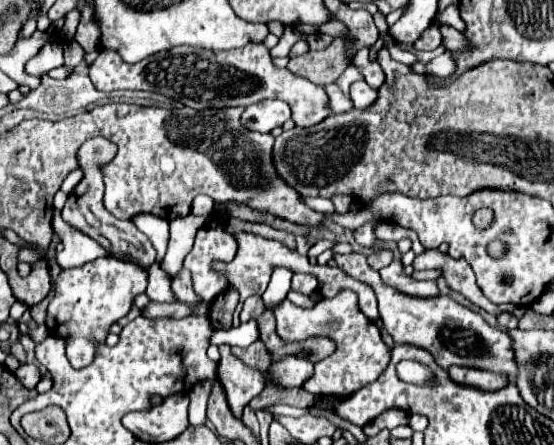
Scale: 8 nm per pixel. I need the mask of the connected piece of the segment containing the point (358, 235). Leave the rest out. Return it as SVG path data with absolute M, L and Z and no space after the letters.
M367 223L367 225L359 227L359 229L355 231L355 239L357 239L357 243L361 243L363 247L373 245L373 243L377 241L377 237L375 237L375 233L373 233L373 223Z

